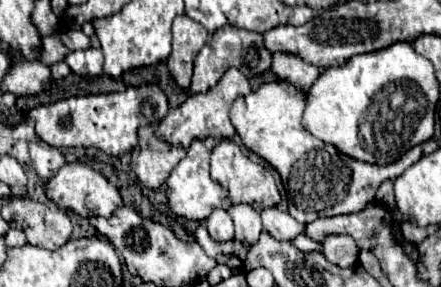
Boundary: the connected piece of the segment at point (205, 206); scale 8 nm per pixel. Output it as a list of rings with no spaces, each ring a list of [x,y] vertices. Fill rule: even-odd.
[[[199,139],[191,143],[185,159],[181,159],[179,165],[171,171],[167,179],[167,199],[173,213],[195,221],[207,219],[213,213],[213,209],[229,209],[233,205],[229,201],[229,191],[209,177],[209,151]]]

